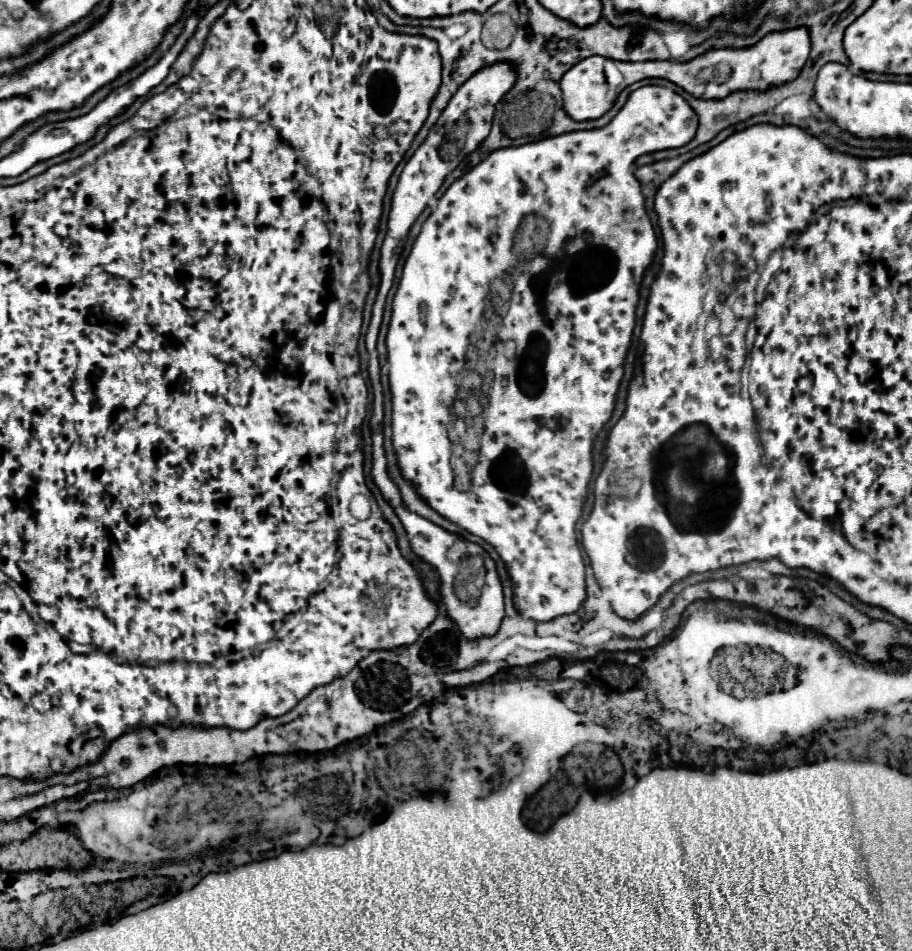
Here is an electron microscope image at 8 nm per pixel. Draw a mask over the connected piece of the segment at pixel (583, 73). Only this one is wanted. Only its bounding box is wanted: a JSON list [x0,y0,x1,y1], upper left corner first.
[560,55,614,119]

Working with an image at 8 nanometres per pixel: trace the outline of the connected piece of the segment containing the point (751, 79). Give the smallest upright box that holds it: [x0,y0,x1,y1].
[616,27,810,99]

